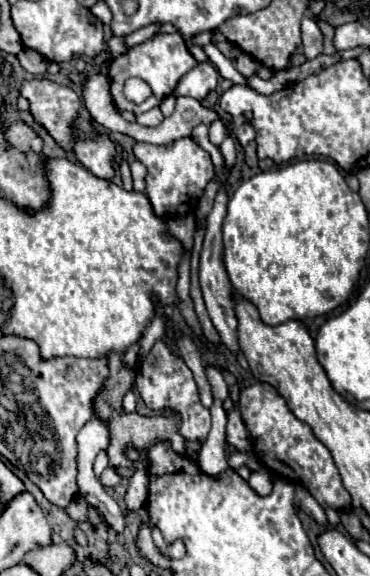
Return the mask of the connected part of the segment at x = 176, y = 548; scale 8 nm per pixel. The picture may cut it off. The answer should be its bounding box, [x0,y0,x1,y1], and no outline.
[152,529,186,559]

